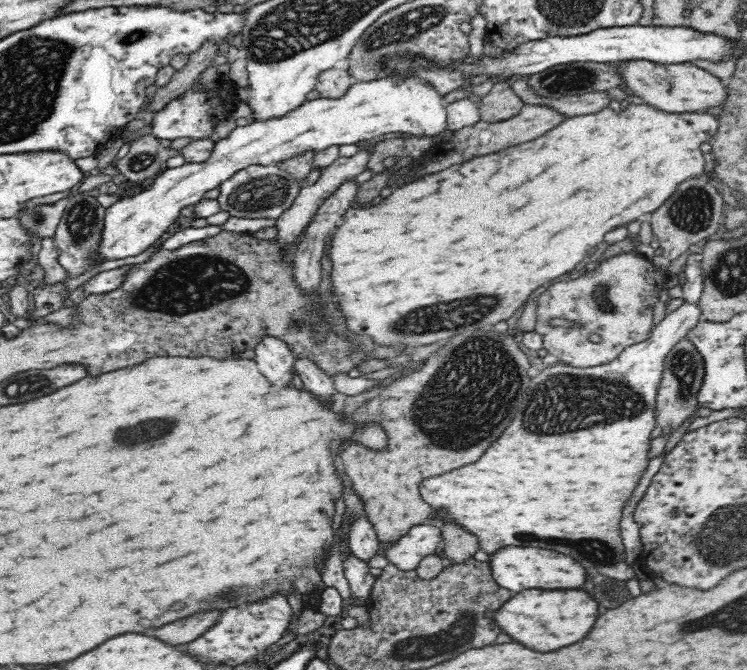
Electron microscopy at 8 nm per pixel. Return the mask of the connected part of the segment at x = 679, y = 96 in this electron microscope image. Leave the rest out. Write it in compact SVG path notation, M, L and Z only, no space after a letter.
M624 60L616 65L632 94L640 96L648 104L664 112L682 114L682 112L707 111L708 108L722 106L729 97L724 80L721 81L720 78L712 76L710 72L692 63L656 64L649 60Z

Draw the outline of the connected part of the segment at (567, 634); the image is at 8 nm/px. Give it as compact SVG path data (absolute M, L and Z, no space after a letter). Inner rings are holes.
M524 590L516 593L498 610L490 614L492 620L512 640L536 652L554 652L582 640L594 626L598 604L584 590Z

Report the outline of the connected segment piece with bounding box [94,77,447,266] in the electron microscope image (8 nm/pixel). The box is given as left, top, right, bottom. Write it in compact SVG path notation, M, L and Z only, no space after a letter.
M389 77L354 82L340 98L316 98L307 100L291 113L265 121L251 120L246 126L237 126L223 139L215 141L214 150L206 162L184 163L176 168L162 170L150 188L138 191L105 208L102 238L96 253L100 258L94 266L105 260L130 258L146 252L160 236L168 230L180 212L204 199L204 194L218 188L236 171L252 164L277 165L288 158L304 154L308 150L320 151L329 146L354 144L359 140L370 140L374 136L401 132L436 136L446 130L447 107L444 97L418 77Z

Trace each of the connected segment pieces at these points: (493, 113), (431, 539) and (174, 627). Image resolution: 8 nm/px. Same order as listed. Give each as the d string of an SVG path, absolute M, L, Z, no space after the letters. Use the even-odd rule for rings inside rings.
M497 80L479 102L479 115L489 123L508 120L523 107L522 99L512 89L509 81Z
M416 525L384 550L384 556L398 570L414 570L428 555L437 554L442 547L440 528Z
M208 610L208 612L196 612L188 618L182 618L180 622L166 624L156 630L148 630L148 634L160 638L164 643L170 645L186 645L196 640L206 630L210 630L218 622L220 612L218 610Z

